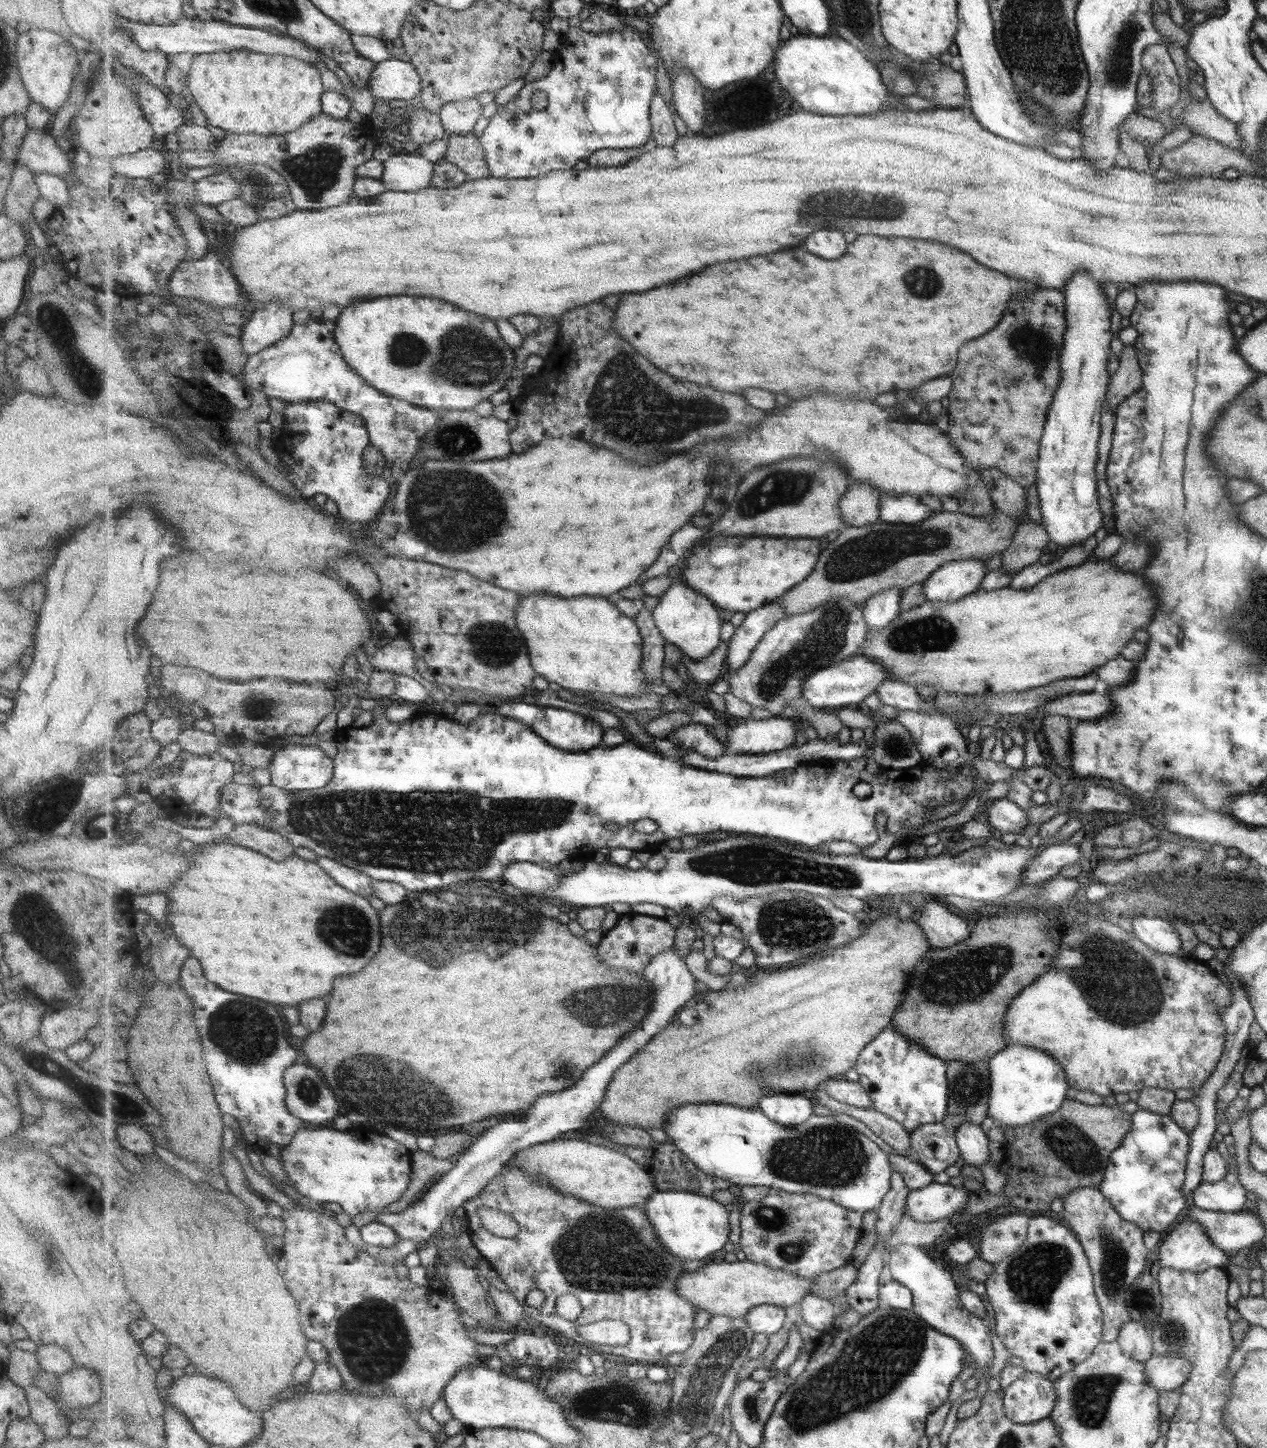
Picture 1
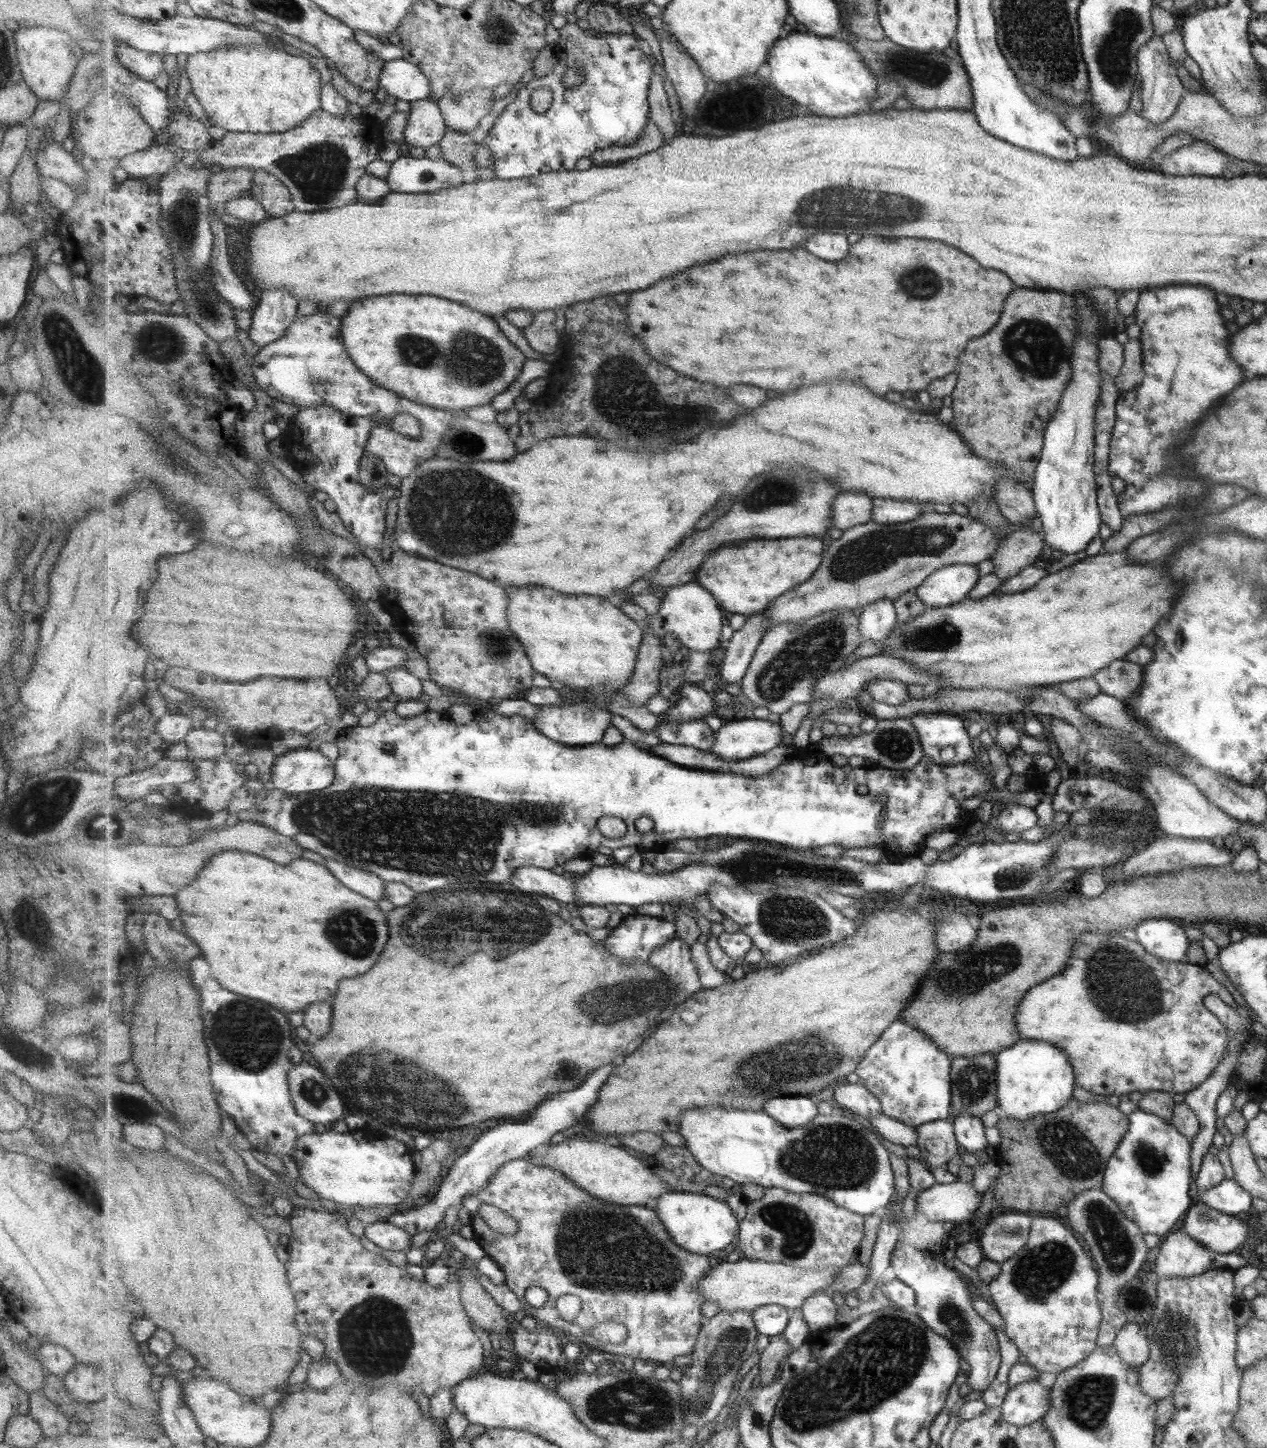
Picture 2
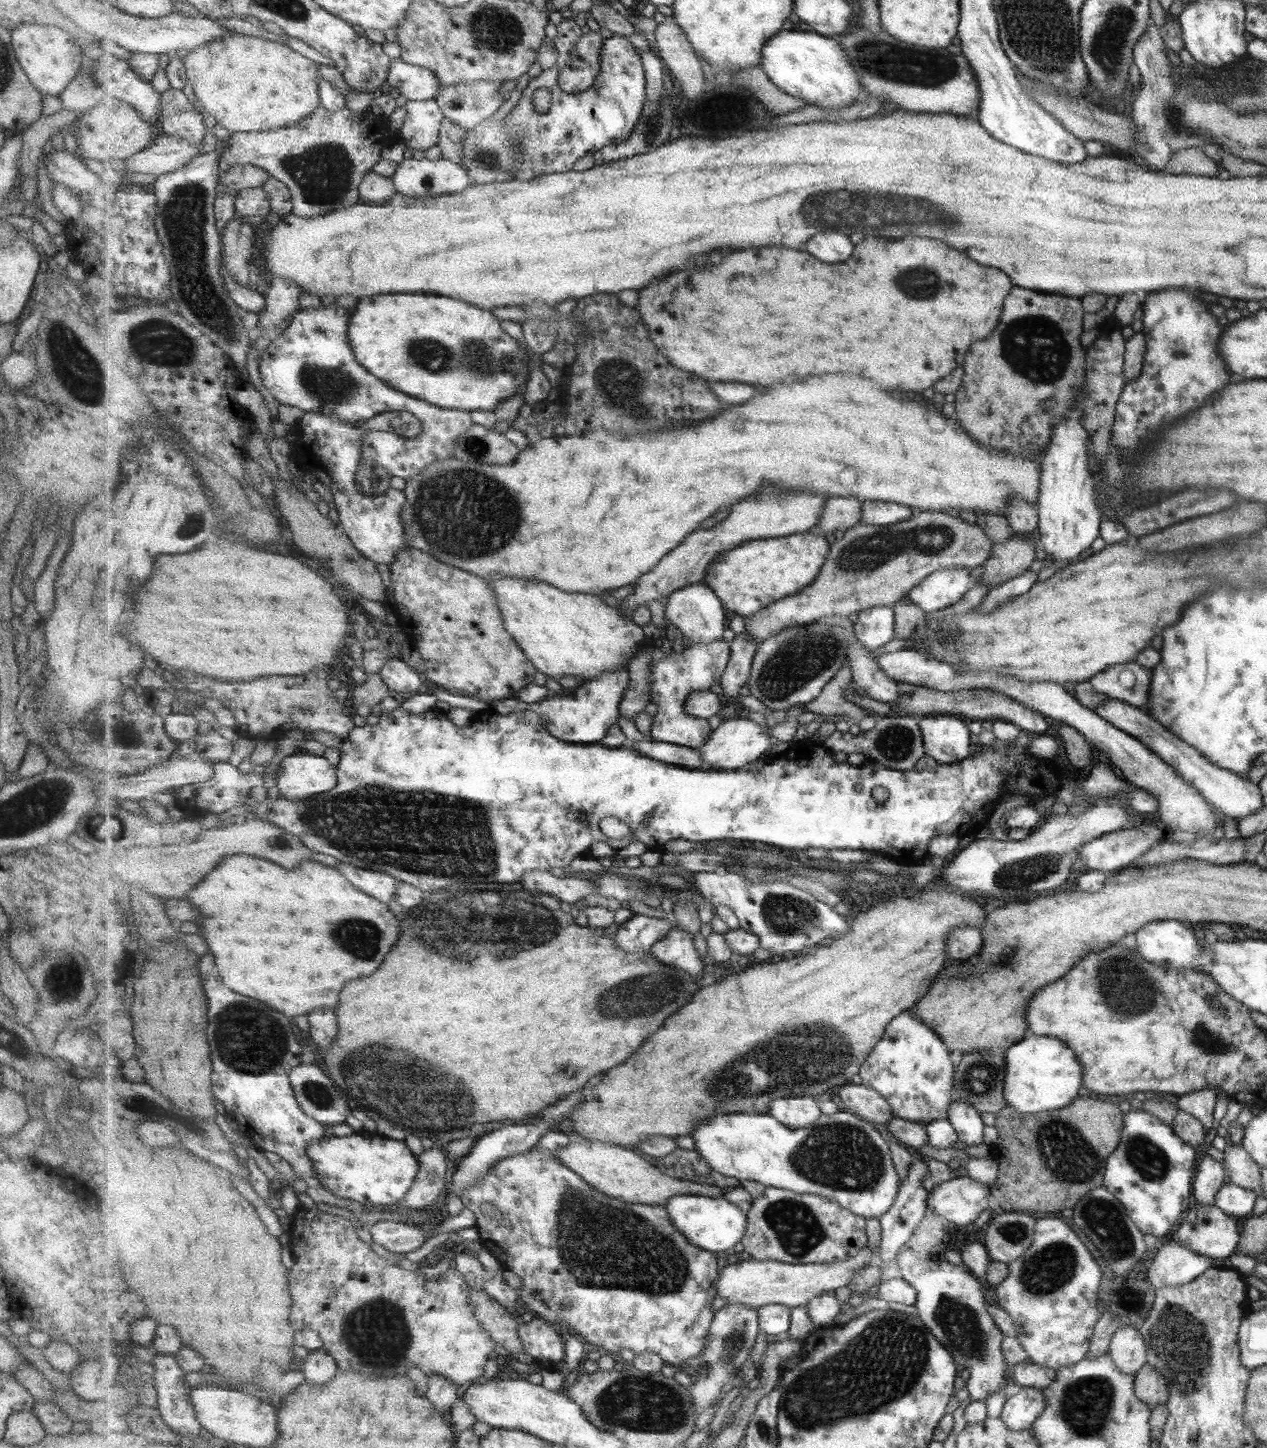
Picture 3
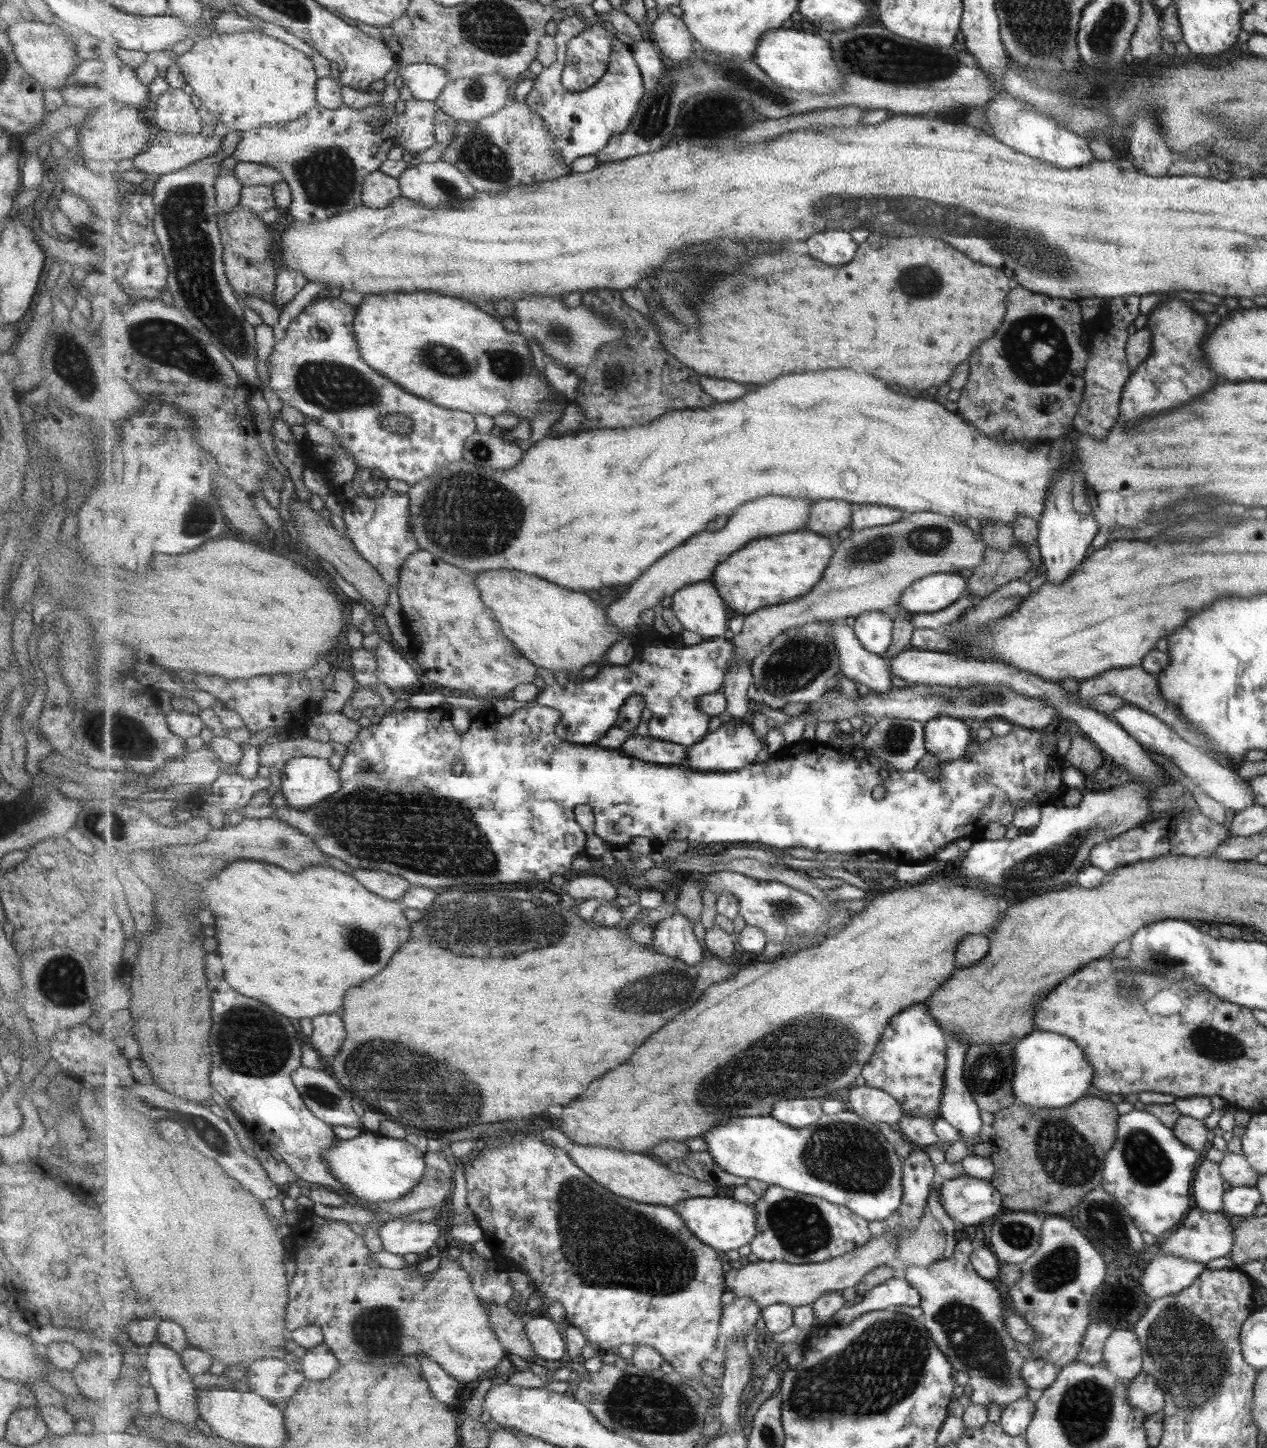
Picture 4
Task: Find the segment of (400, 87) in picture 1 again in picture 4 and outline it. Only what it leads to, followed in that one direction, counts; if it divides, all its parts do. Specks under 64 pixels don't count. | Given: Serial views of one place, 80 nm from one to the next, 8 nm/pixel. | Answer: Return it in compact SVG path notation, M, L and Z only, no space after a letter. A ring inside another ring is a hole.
M429 62L398 65L397 75L403 80L405 87L417 100L436 102L443 88L450 85L450 75L442 66Z

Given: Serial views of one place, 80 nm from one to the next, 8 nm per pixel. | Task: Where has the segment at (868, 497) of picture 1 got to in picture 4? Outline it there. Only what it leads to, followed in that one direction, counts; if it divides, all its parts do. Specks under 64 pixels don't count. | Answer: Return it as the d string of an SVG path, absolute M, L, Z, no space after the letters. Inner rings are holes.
M821 500L812 508L806 529L819 535L831 536L851 528L853 506L843 500Z

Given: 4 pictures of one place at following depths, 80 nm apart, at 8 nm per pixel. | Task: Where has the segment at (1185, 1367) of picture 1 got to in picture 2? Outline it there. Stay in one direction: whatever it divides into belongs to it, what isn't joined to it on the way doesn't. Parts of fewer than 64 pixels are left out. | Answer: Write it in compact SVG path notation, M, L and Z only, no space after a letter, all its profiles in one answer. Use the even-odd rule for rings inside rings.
M1147 1359L1138 1368L1138 1383L1145 1394L1158 1402L1172 1396L1178 1384L1178 1375L1173 1368L1168 1368L1161 1361Z

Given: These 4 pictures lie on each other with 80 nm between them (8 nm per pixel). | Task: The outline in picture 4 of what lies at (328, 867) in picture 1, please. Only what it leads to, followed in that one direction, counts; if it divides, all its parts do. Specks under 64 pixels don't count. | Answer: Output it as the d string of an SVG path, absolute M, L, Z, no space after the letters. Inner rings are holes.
M363 868L353 869L351 873L373 894L391 900L401 900L406 890L412 885L406 878L383 871L366 871Z

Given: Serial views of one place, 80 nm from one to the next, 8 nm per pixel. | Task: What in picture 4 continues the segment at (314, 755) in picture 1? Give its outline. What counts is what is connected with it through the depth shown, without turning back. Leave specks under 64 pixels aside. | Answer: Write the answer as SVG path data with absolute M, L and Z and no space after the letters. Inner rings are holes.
M300 756L288 760L281 768L279 797L297 810L329 800L341 790L339 770L333 770L328 759Z

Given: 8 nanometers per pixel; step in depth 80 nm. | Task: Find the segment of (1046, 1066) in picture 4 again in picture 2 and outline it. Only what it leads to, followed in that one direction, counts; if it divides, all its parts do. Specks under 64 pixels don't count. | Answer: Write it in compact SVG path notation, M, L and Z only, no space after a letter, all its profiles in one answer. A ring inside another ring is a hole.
M1019 1039L1014 1046L995 1054L995 1100L999 1116L1025 1120L1033 1114L1049 1114L1062 1109L1072 1098L1074 1068L1066 1052L1043 1041Z

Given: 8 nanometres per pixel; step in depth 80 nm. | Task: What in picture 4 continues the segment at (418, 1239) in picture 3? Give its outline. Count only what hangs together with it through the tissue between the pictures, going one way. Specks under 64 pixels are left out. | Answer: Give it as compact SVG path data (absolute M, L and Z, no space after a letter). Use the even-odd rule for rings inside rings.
M399 1218L385 1221L378 1230L384 1250L393 1254L417 1254L424 1257L433 1244L441 1239L439 1226L433 1222L403 1221Z

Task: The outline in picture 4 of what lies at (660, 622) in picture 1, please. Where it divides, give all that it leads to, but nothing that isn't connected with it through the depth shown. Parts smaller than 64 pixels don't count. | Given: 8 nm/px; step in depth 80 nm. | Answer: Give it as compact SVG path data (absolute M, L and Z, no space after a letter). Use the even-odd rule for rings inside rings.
M712 582L684 587L672 600L673 613L685 630L697 633L704 641L724 637L729 630L732 613Z

